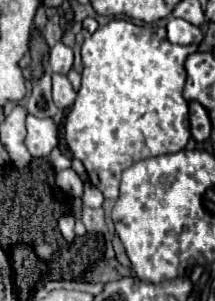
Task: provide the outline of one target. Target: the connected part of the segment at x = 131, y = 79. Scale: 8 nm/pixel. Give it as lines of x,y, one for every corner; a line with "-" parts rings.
112,19
104,27
98,27
82,45
82,85
72,109
64,121
64,137
76,159
80,159
88,171
88,179
98,187
104,197
116,199
122,171
142,159
182,151
190,139
188,101
182,97
186,71
184,61
198,45
172,45
166,39
164,27
134,25
124,19

